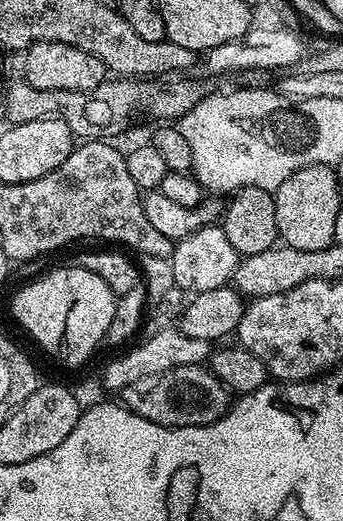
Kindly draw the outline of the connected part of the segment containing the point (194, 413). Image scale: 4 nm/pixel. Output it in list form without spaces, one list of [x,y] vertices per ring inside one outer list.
[[[190,364],[177,366],[154,380],[144,380],[124,388],[121,400],[131,411],[161,426],[205,426],[220,420],[233,403],[232,393],[211,373],[210,367]]]

